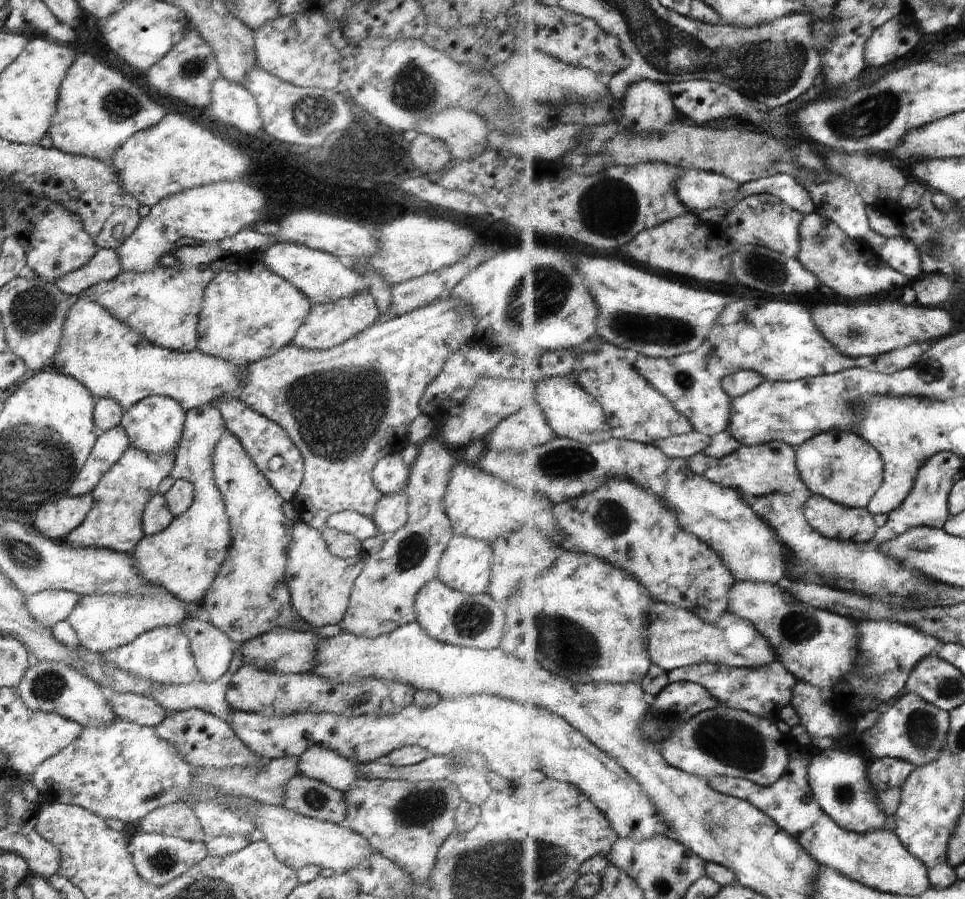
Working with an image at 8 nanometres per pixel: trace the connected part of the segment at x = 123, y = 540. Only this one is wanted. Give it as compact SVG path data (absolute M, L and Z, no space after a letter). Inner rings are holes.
M130 445L118 462L100 479L98 486L89 494L92 496L92 508L86 518L64 539L73 547L102 547L115 551L130 552L143 537L141 518L146 504L159 492L160 483L170 474L175 462L175 453L147 453Z

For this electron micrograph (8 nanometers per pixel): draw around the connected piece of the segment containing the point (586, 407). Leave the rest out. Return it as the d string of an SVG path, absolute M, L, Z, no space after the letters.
M574 376L554 377L539 382L539 403L549 416L550 424L556 429L558 436L568 437L587 443L608 442L615 436L612 425L606 416L602 401L585 390Z

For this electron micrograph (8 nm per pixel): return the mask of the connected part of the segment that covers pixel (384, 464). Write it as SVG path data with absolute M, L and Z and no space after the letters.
M400 452L382 457L372 471L372 482L383 495L404 492L409 479L409 466L402 460Z

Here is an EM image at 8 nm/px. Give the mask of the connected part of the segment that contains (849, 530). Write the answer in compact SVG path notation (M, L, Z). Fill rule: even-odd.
M813 495L807 504L806 512L809 523L815 529L818 529L818 532L833 539L870 543L877 535L879 529L878 524L876 524L876 518L874 518L875 514L869 508L857 509L847 507L822 495Z

